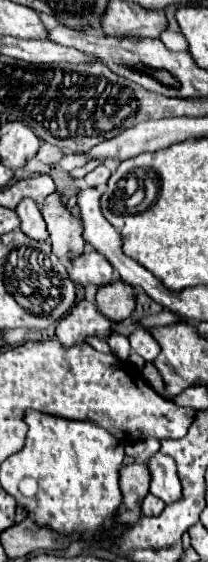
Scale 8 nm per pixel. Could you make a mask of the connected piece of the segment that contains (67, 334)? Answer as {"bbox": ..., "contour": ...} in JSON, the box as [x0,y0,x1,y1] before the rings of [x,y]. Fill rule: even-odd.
{"bbox":[56,301,110,347],"contour":[[[78,301],[60,319],[56,327],[56,337],[64,347],[82,343],[90,335],[96,335],[104,341],[108,333],[110,333],[110,319],[98,311],[96,303],[90,301]]]}

